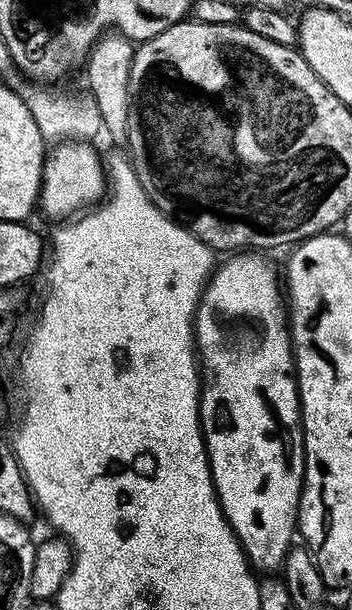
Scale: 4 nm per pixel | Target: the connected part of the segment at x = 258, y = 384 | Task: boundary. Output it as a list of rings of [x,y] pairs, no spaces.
[[[230,255],[226,259],[229,261],[210,275],[197,304],[195,348],[204,367],[205,364],[209,367],[210,380],[204,385],[199,401],[199,423],[213,475],[213,490],[241,543],[246,560],[254,569],[262,568],[263,573],[273,574],[285,563],[285,553],[294,543],[298,531],[297,511],[305,471],[305,449],[301,399],[297,397],[293,341],[287,323],[283,284],[278,269],[276,272],[271,265],[265,264],[261,256],[264,255]]]

